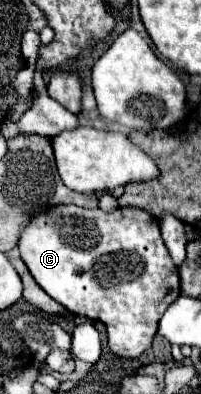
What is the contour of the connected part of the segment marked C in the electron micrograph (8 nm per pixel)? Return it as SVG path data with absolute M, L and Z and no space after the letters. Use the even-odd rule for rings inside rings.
M55 205L31 217L17 247L47 295L73 315L105 323L109 349L119 357L133 359L151 347L159 319L181 293L179 269L161 239L157 219L145 209L119 207L105 213Z

